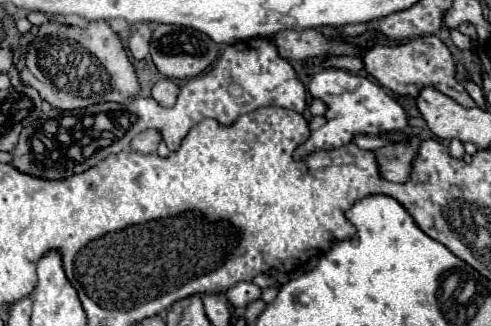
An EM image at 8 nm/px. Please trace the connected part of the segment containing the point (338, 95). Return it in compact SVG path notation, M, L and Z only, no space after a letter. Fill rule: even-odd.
M323 69L311 79L309 93L327 105L327 123L319 131L311 131L309 139L301 147L303 153L319 149L337 149L341 145L351 143L355 135L383 135L403 131L407 127L407 113L401 103L397 103L391 95L387 95L367 77L359 77L341 69Z

